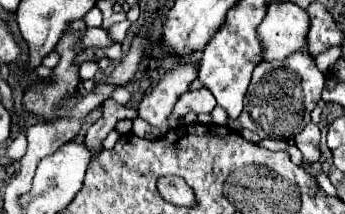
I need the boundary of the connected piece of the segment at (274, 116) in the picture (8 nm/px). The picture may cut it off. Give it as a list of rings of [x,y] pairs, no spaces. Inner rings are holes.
[[[294,52],[294,56],[288,56],[282,64],[260,62],[252,74],[238,124],[260,138],[294,138],[310,122],[310,112],[320,100],[324,82],[326,76],[316,68],[316,62],[308,52]]]

